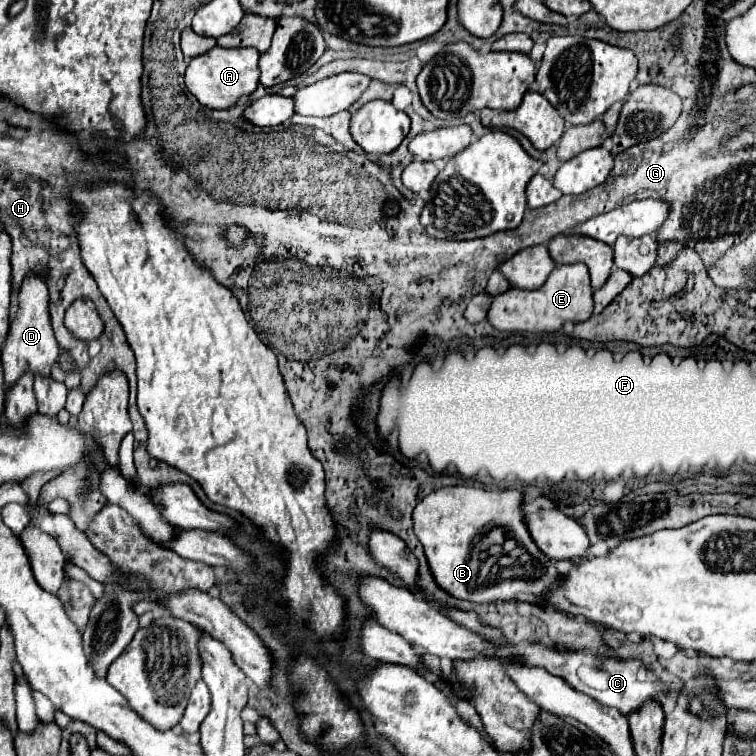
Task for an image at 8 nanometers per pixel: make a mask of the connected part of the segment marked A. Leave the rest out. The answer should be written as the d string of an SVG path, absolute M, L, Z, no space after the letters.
M220 48L192 58L186 68L184 82L186 88L198 98L202 106L224 110L232 108L242 96L250 96L258 88L258 58L260 52L256 48Z

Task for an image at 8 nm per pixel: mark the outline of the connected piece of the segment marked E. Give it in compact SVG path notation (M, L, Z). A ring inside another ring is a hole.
M584 264L558 266L538 290L510 288L494 296L488 310L488 322L502 332L556 332L564 322L582 322L592 316L592 286Z

